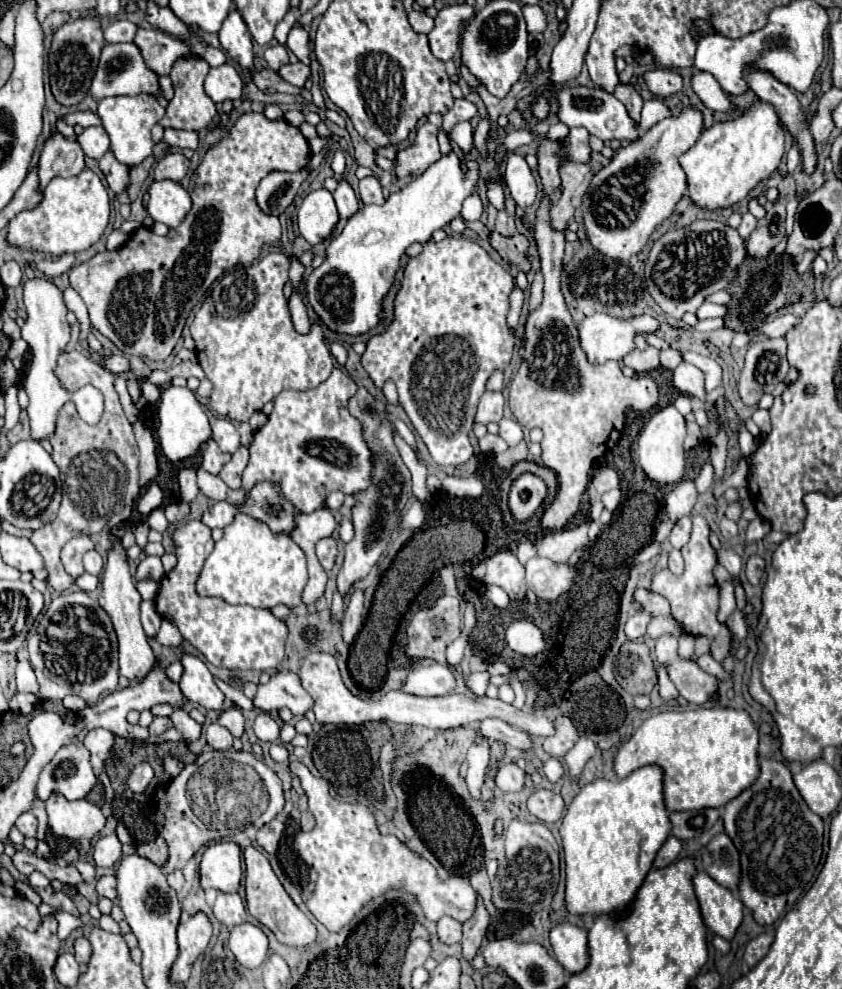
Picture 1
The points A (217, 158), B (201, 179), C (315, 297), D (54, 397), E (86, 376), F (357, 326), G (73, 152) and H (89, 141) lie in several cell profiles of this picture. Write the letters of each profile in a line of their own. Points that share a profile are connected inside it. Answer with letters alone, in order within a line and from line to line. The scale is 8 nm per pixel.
A B
C F
D
E
G
H

